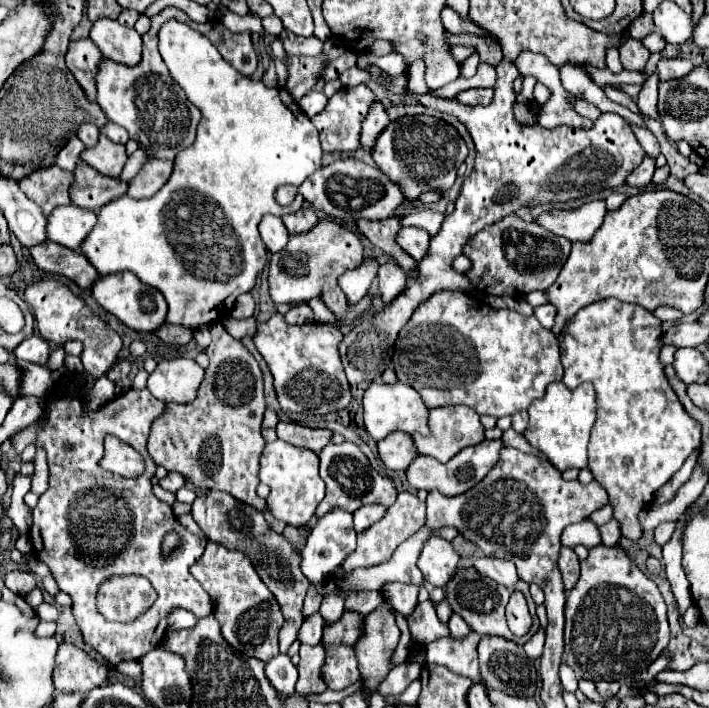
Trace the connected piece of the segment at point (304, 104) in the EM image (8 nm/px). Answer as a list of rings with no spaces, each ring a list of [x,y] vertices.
[[[313,90],[313,92],[309,92],[309,94],[305,94],[301,100],[299,100],[299,106],[301,106],[301,110],[305,112],[305,116],[315,116],[315,114],[319,114],[323,108],[325,108],[325,104],[327,104],[327,96],[323,94],[323,92],[319,92],[319,90]]]

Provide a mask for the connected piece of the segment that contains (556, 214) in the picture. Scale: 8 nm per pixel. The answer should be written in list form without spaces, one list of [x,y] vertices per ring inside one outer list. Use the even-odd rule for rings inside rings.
[[[593,200],[573,210],[547,210],[539,214],[535,222],[557,236],[565,236],[571,242],[587,242],[601,226],[605,212],[605,200]]]

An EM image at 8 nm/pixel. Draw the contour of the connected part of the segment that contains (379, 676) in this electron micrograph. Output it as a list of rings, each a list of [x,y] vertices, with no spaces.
[[[381,604],[365,618],[365,632],[355,646],[359,672],[365,686],[373,688],[393,670],[393,654],[399,644],[401,630],[395,624],[393,612]]]

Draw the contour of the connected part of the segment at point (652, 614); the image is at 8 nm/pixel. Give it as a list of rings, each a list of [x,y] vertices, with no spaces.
[[[603,544],[589,548],[589,556],[581,560],[581,576],[569,592],[565,604],[565,662],[579,678],[593,682],[615,680],[623,684],[623,680],[629,680],[637,672],[649,668],[649,664],[669,644],[669,624],[665,612],[667,606],[657,584],[643,574],[621,548],[609,548]]]

